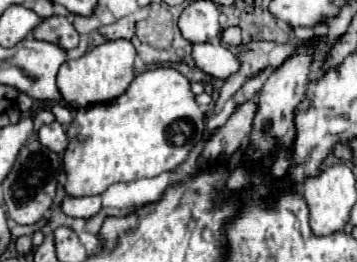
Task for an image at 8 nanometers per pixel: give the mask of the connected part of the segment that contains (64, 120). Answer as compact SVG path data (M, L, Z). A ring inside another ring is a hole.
M57 103L57 105L53 105L53 115L57 117L57 121L61 123L61 125L67 125L71 119L73 119L73 113L71 113L71 109L69 107L65 107L65 105L61 105L61 103Z

